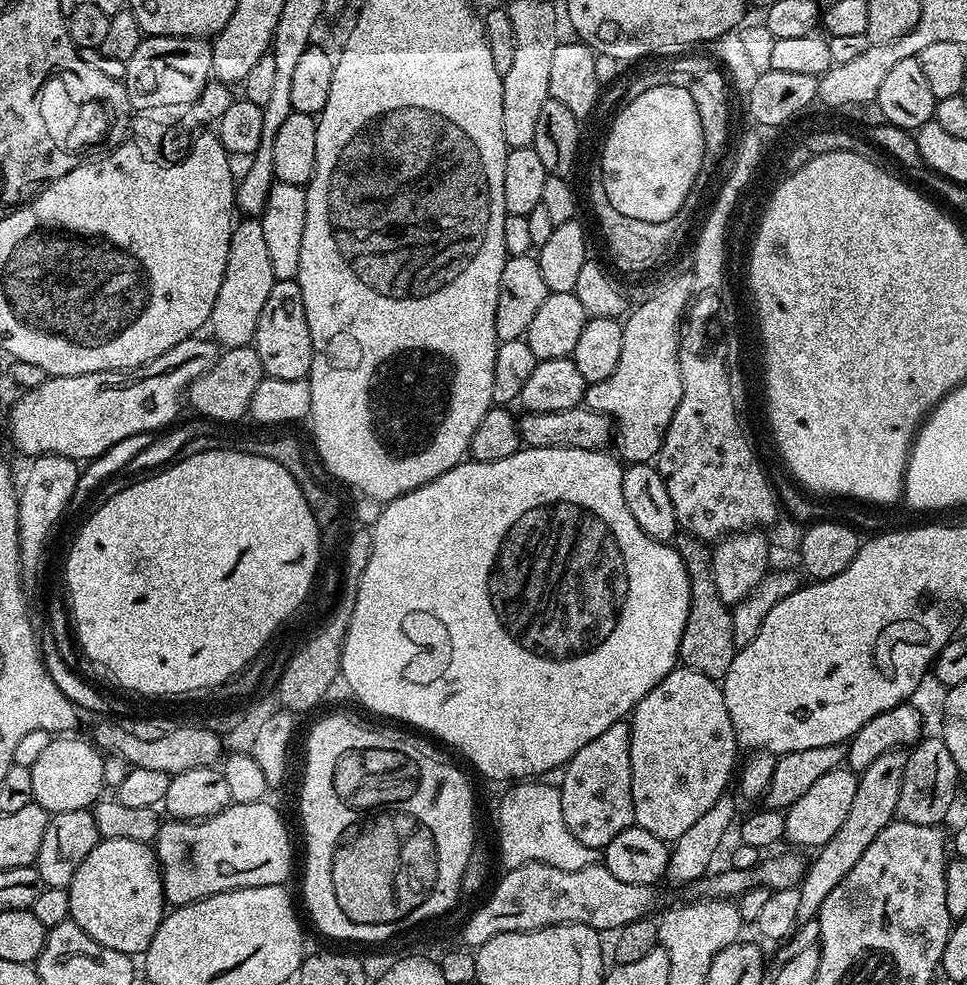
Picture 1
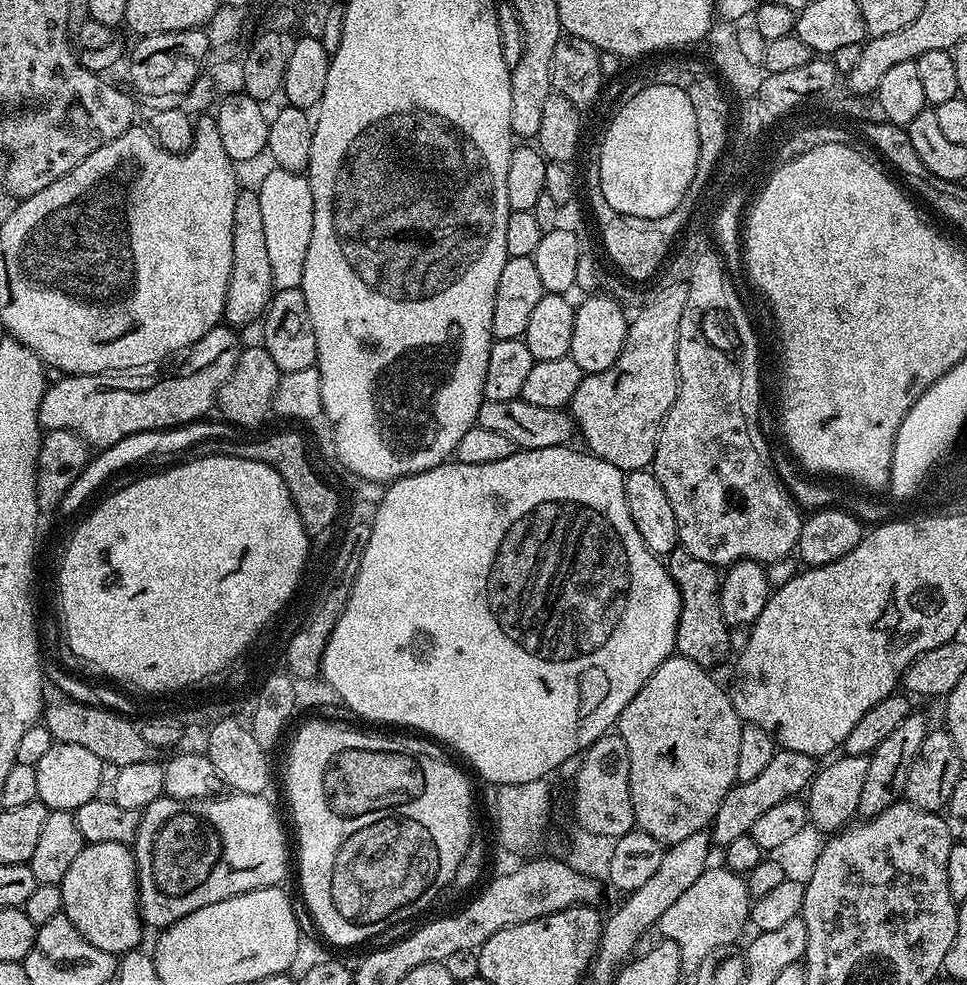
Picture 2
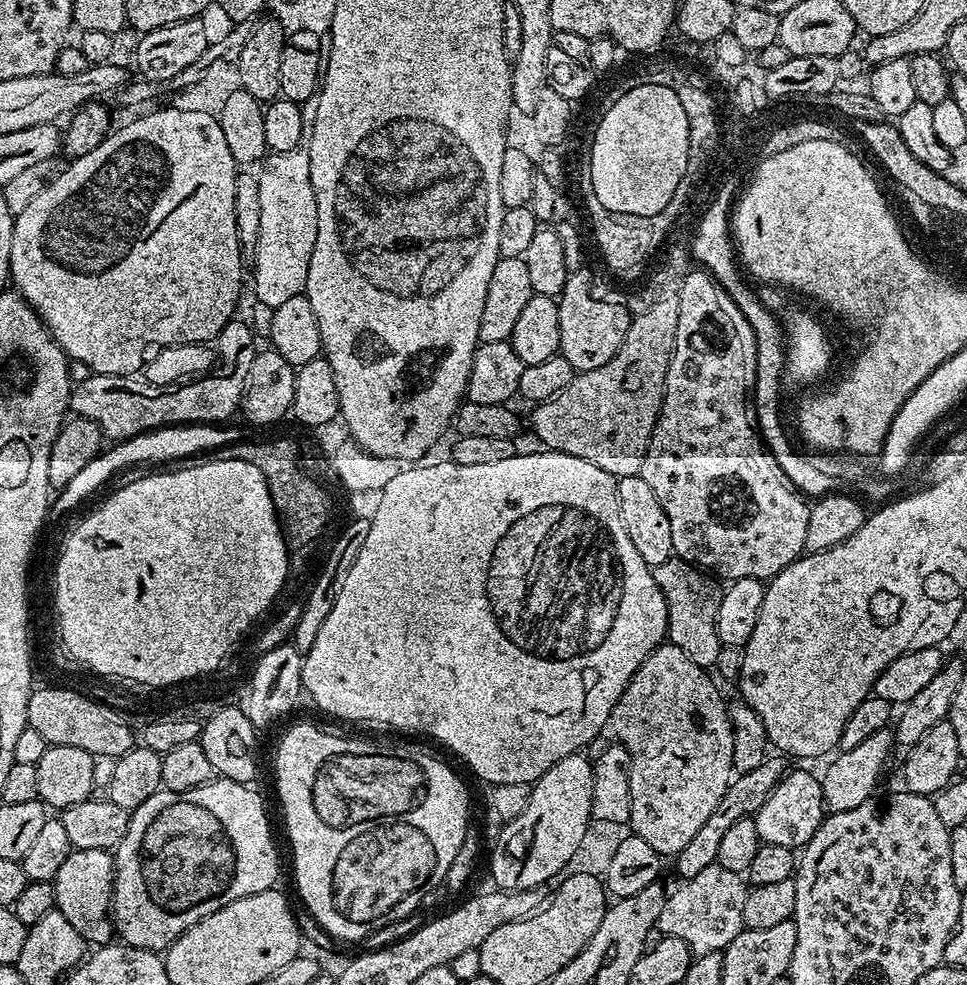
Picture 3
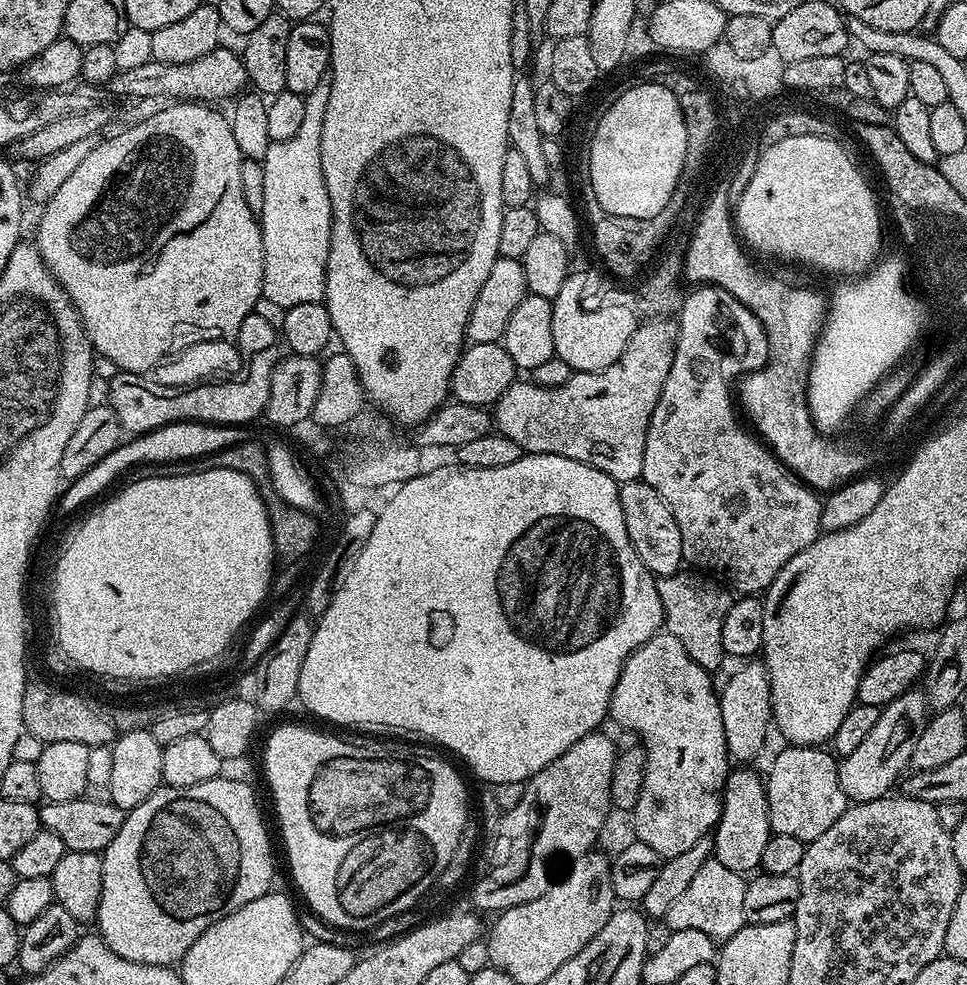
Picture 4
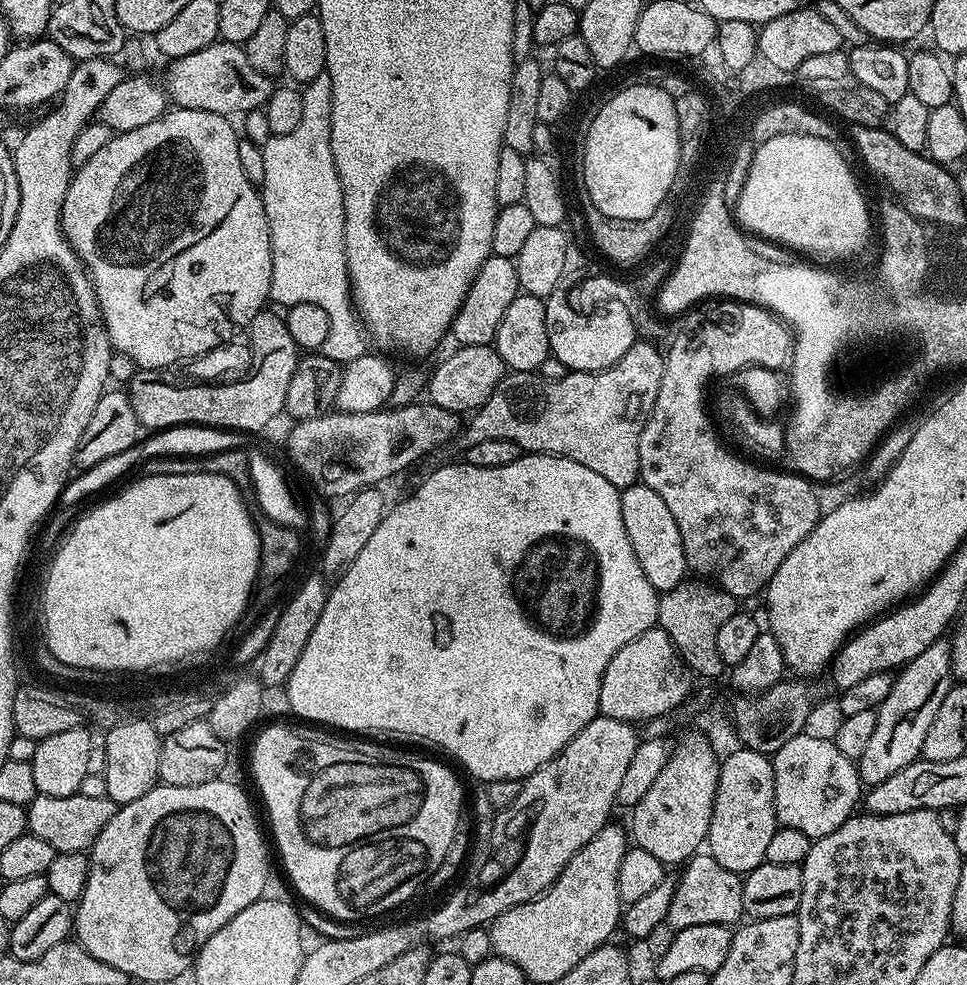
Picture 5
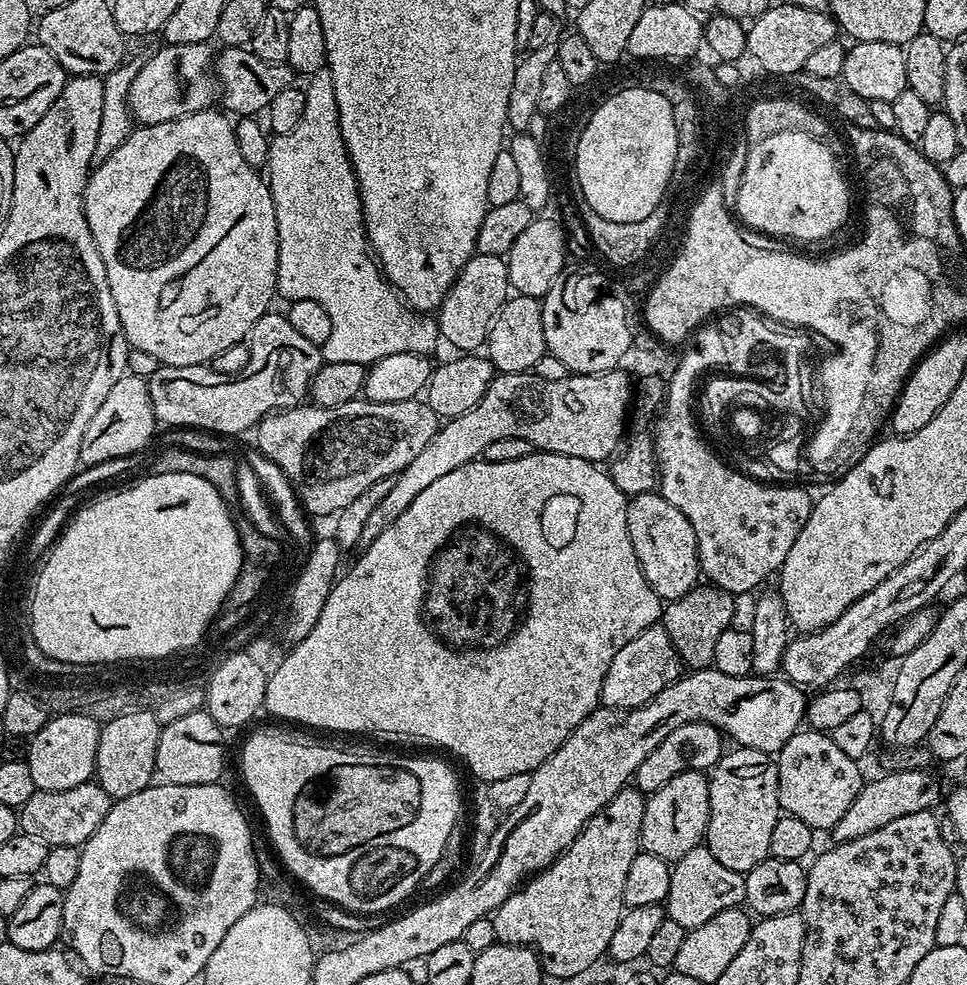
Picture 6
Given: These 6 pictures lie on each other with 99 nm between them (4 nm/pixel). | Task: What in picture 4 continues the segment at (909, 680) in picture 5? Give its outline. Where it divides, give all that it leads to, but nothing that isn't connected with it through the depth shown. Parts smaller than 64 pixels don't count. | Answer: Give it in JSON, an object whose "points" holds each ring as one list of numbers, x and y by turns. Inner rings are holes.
{"points":[[920,690,903,693,897,700,880,708,880,717,878,722,874,722,874,730,866,734,866,739,851,754,839,761,842,790,848,795,849,801,857,804,870,802,889,795,895,789,892,787,896,779,898,784,905,775,904,767,907,769,911,765,914,746,918,738,922,738,922,730,928,725,929,719,928,698]]}

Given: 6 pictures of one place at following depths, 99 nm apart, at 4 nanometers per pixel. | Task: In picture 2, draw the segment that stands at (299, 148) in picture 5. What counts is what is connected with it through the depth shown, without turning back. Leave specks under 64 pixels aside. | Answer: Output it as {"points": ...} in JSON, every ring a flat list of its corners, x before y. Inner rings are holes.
{"points":[[273,167,258,184,262,202,262,223,266,233,266,251,270,257,270,274,275,291,299,288,306,266,306,250,310,250,310,234,314,230,314,198,307,175]]}

